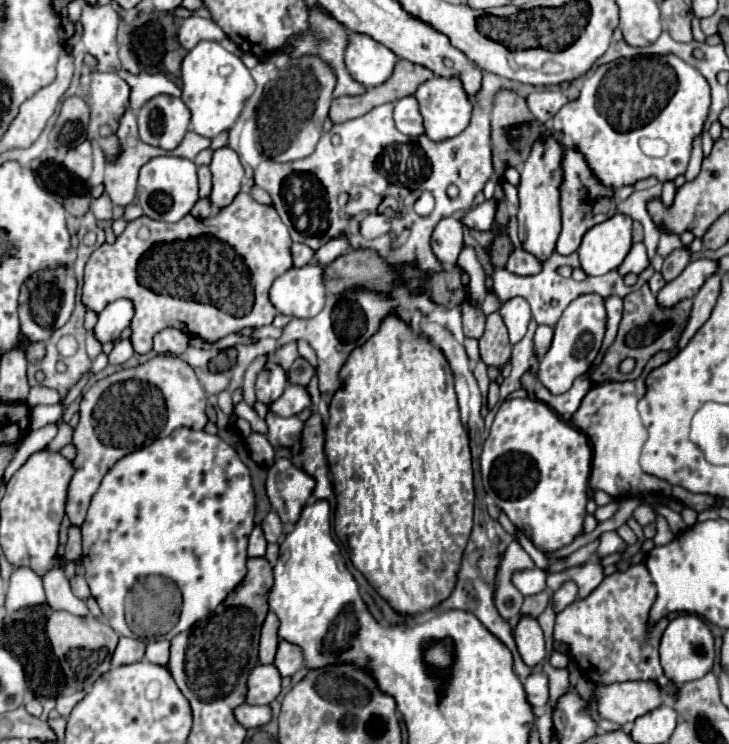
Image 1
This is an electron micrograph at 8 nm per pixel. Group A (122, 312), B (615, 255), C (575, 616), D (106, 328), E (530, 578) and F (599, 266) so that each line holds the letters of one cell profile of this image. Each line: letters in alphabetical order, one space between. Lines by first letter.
A D
B F
C
E

